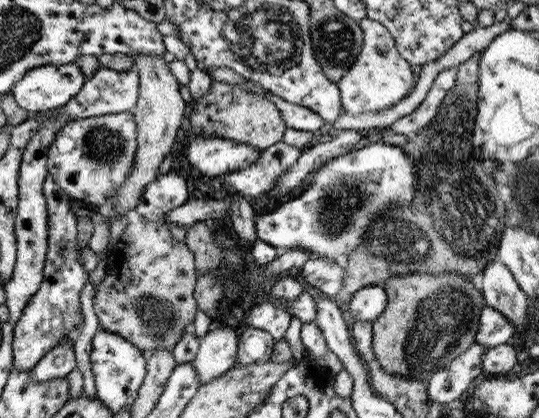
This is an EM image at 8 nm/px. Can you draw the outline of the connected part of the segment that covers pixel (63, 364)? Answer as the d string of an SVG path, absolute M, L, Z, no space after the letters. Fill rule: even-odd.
M59 342L30 372L36 382L46 382L66 377L76 368L74 343Z

